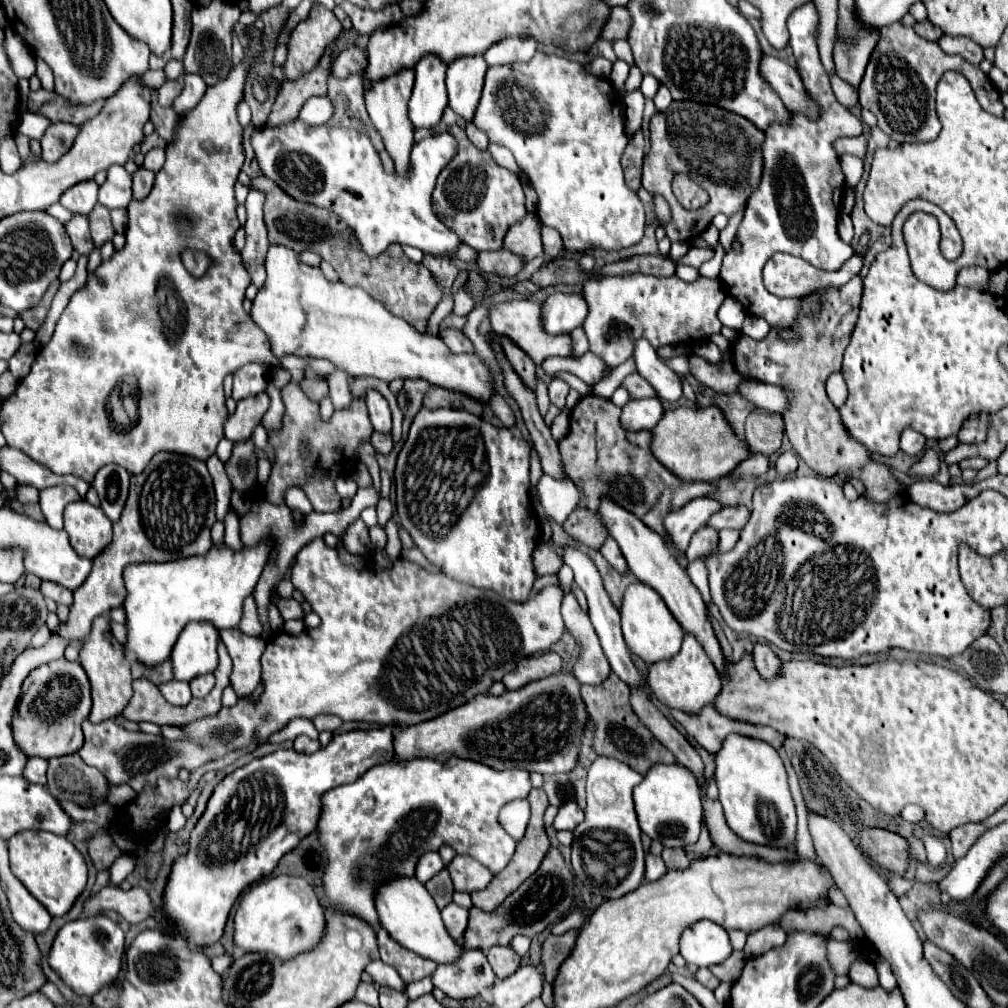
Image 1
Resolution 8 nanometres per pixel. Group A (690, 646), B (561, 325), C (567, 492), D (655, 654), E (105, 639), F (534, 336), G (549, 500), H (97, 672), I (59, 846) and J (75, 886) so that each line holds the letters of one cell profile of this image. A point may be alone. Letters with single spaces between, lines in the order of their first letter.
A
B
C G
D
E H
F
I J

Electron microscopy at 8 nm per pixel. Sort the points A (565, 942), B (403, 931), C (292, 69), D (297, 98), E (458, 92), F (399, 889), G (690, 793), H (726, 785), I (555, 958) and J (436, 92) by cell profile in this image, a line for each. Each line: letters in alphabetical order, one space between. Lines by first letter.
A I
B F
C
D
E
G
H
J

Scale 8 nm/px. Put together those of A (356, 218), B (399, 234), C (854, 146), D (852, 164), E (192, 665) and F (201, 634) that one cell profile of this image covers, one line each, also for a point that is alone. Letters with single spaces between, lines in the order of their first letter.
A B
C
D
E F

